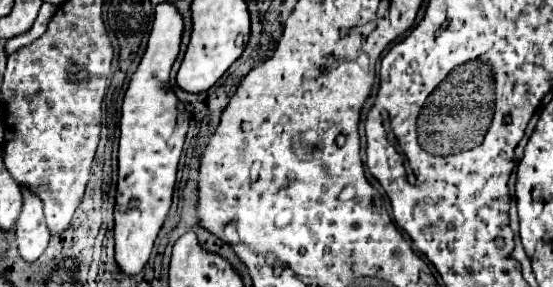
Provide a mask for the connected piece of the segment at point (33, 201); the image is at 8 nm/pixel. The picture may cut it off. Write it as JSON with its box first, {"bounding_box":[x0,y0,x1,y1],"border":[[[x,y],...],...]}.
{"bounding_box":[16,187,50,261],"border":[[[20,187],[22,193],[22,211],[16,221],[16,243],[18,251],[26,261],[36,261],[50,239],[50,231],[44,223],[44,205],[40,197],[28,187]]]}

